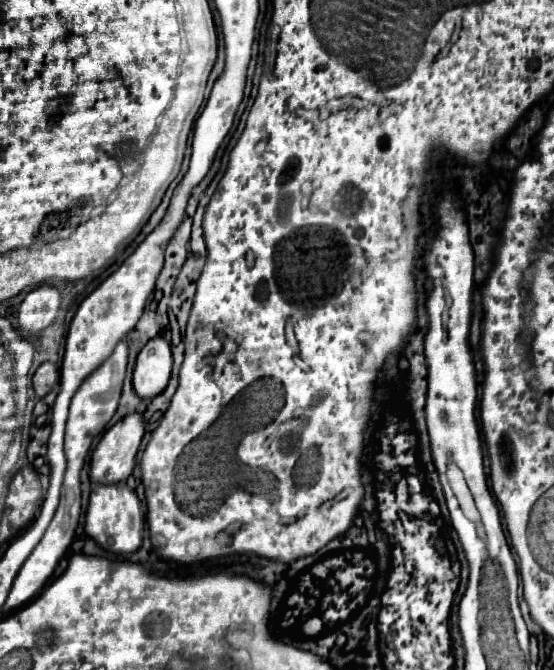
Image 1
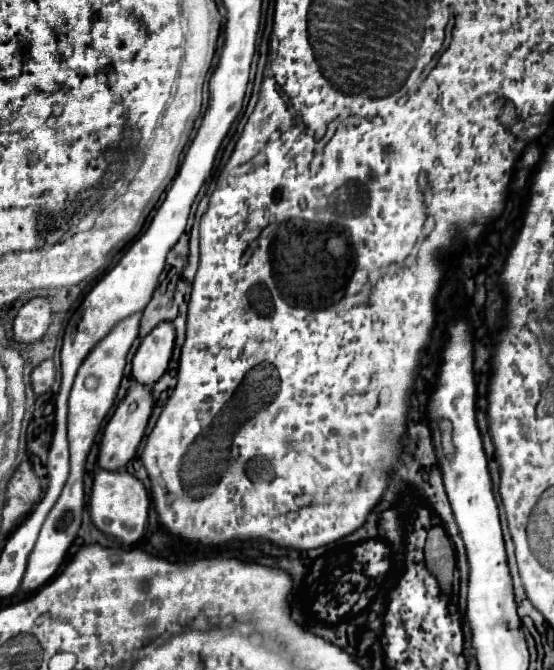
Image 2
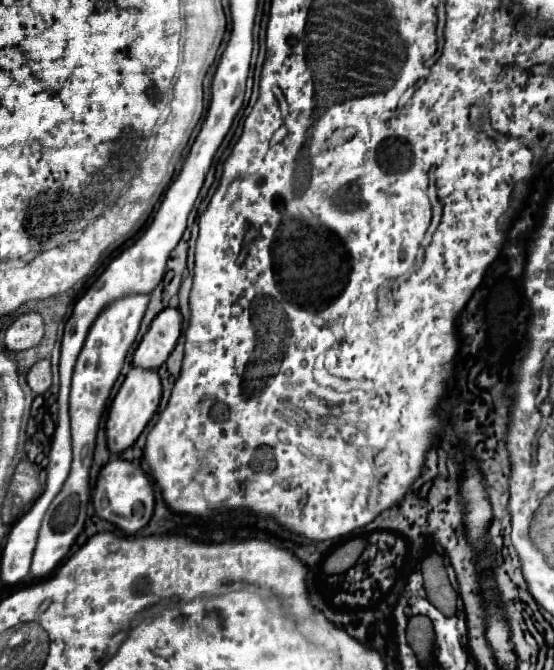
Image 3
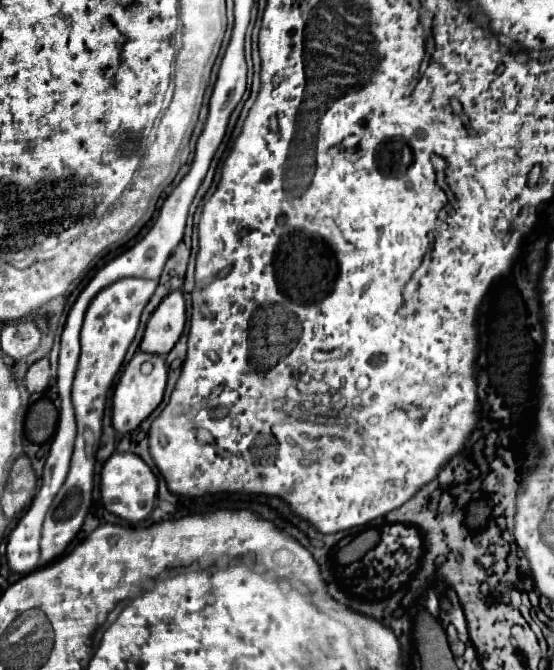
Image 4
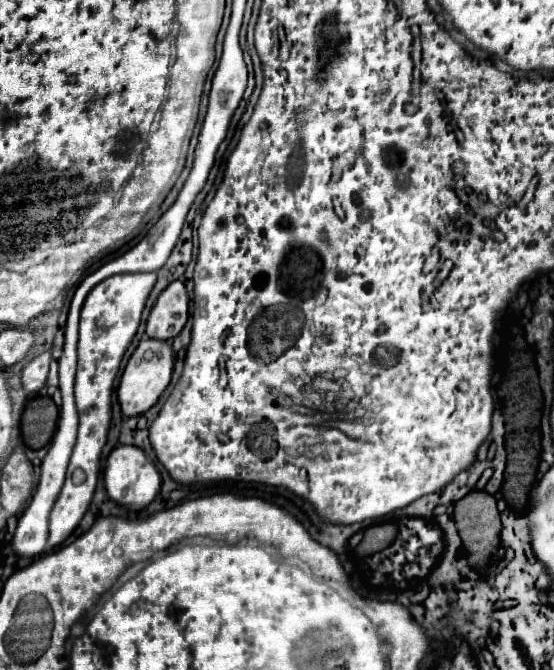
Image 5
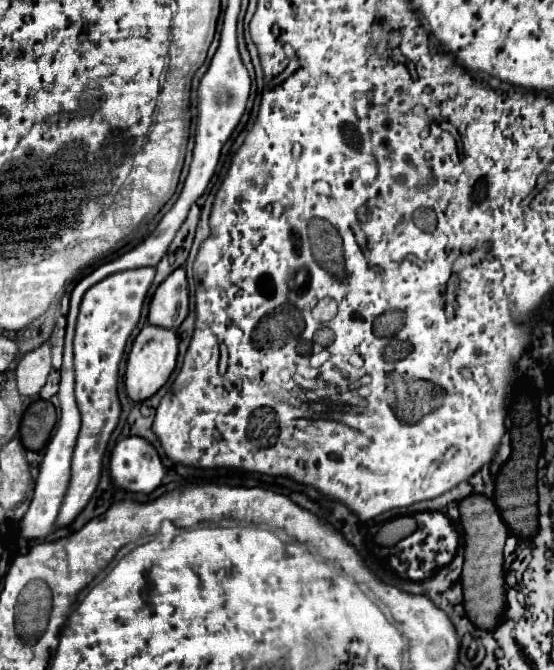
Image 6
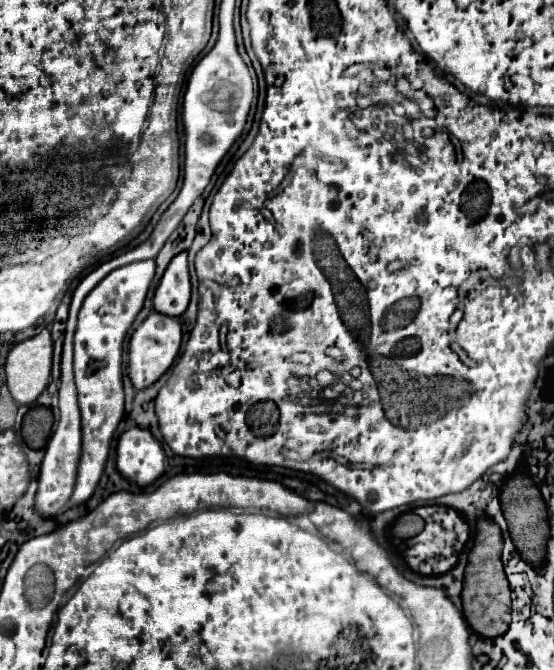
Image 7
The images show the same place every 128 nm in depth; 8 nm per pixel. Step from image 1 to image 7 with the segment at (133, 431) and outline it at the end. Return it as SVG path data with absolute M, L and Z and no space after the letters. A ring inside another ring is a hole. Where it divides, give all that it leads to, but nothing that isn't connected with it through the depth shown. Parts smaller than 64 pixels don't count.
M152 312L132 334L130 338L130 362L128 362L128 374L132 384L136 386L136 390L148 388L150 384L154 384L154 380L158 380L174 362L174 358L178 356L180 350L180 342L182 342L182 326L176 318L166 316L166 314L158 314Z

